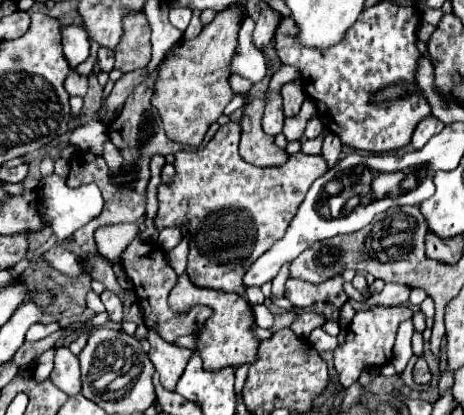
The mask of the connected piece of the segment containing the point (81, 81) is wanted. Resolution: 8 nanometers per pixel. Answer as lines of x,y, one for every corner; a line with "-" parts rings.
74,69
68,73
66,81
64,81
64,89
70,93
70,95
80,95
84,97
86,91
88,91
88,77
84,75
78,75

